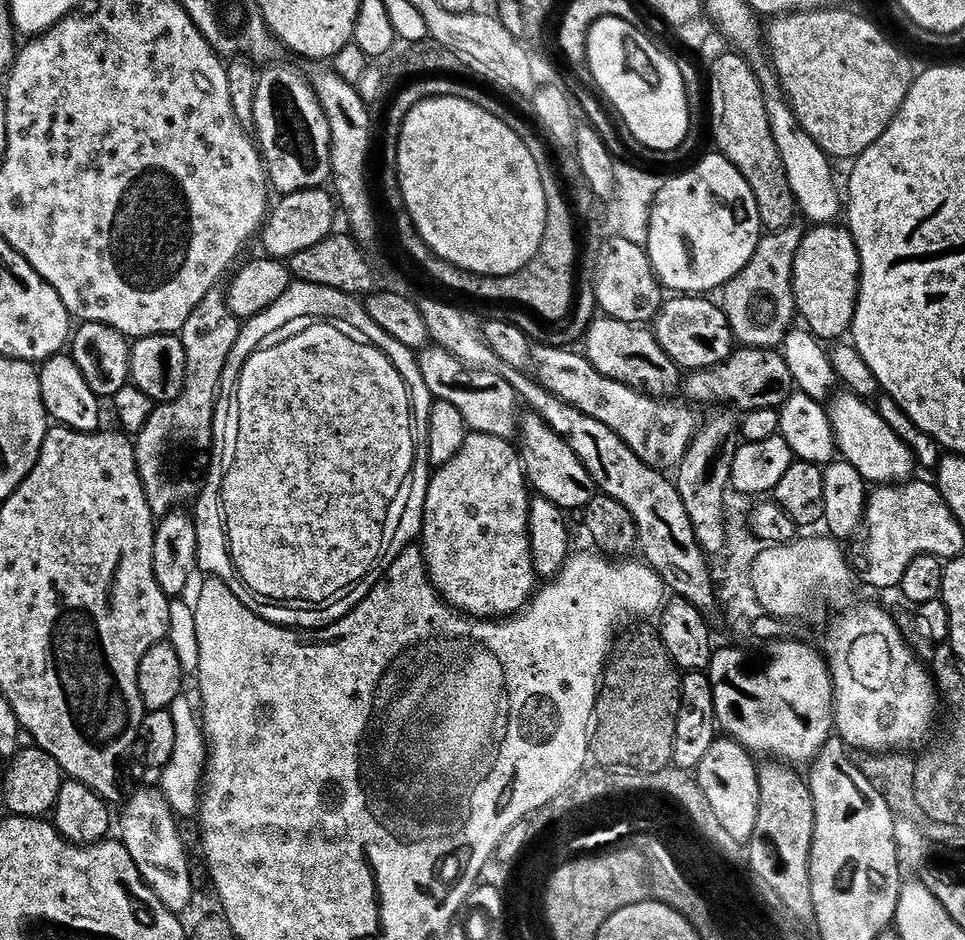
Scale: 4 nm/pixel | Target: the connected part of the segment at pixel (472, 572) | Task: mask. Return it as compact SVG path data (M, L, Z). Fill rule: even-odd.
M472 432L460 453L431 474L422 551L432 585L450 607L469 618L508 618L519 613L537 591L538 573L528 535L530 485L517 445L512 440Z

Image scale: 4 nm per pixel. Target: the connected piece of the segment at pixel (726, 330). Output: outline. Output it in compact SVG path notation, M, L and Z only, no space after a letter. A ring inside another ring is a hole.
M680 294L672 301L665 303L655 317L654 335L657 342L662 346L662 350L676 364L684 370L699 370L702 368L717 368L719 364L724 364L731 358L734 351L734 337L732 327L728 321L727 314L719 303L711 304L711 299L701 298L696 294Z

